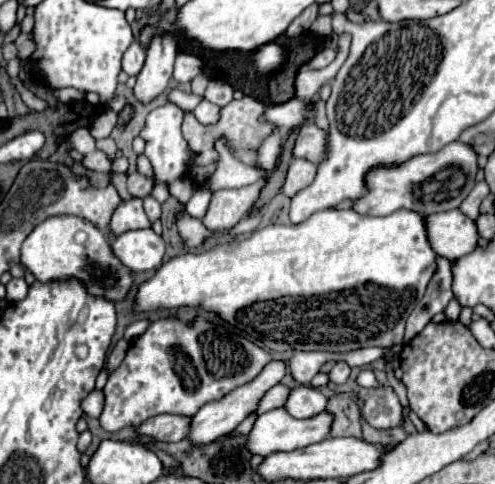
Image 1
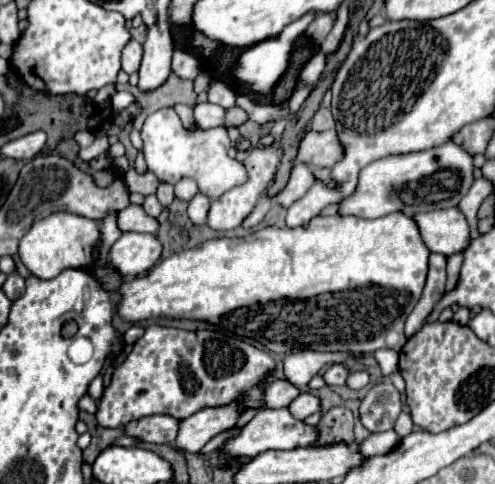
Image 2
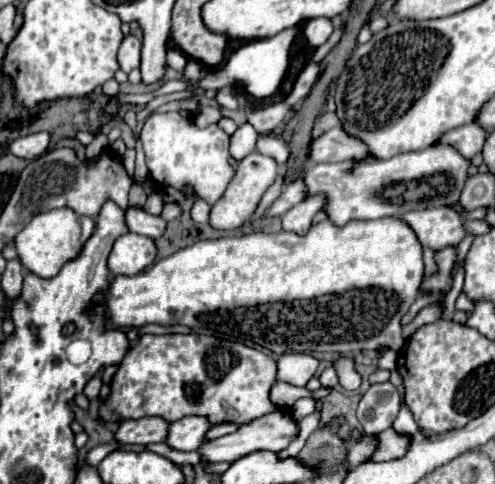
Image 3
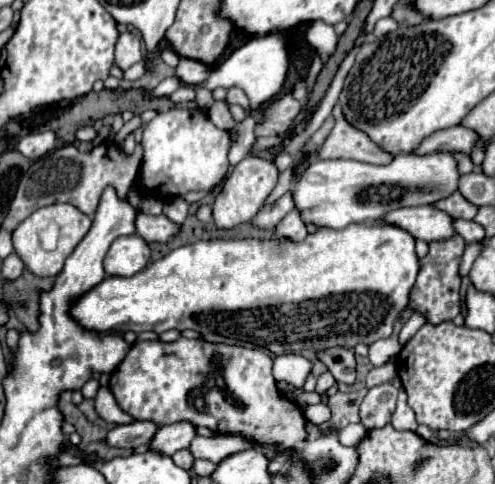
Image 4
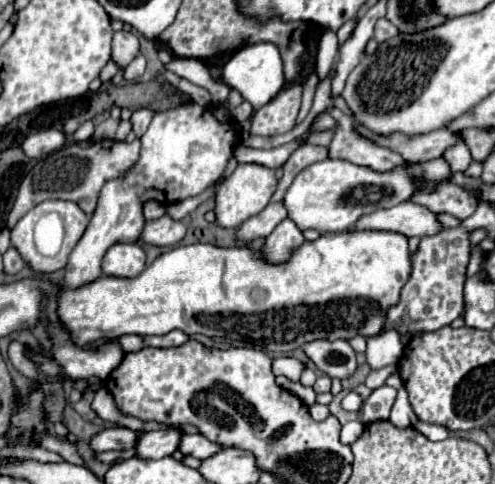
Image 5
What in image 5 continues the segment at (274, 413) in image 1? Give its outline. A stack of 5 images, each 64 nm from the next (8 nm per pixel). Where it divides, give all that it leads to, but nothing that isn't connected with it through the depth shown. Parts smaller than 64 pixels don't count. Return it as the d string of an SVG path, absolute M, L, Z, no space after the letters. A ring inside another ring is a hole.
M184 434L182 442L180 442L180 450L186 456L194 456L194 458L206 460L208 456L214 456L216 452L224 450L224 446L212 444L210 440L204 440L204 436L200 436L200 434Z

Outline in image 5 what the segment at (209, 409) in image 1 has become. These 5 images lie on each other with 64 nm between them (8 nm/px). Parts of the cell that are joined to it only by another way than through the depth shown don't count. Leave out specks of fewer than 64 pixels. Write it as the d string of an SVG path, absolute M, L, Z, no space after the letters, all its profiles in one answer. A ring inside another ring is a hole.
M178 428L146 432L136 444L138 456L140 458L154 458L154 460L172 456L180 448L180 436L184 436L184 434Z

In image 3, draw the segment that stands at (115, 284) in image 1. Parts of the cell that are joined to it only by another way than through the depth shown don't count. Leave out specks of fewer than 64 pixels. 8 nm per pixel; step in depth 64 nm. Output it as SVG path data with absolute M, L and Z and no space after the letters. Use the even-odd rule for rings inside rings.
M58 208L42 212L30 220L30 224L16 236L16 252L20 262L40 278L54 278L68 260L80 256L84 244L96 230L96 222L88 216L80 216L70 208Z

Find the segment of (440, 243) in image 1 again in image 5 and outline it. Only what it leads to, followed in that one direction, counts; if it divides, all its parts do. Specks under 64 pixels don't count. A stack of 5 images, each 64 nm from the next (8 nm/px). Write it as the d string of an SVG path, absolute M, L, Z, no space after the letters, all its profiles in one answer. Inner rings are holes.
M402 202L394 208L384 208L370 216L362 216L354 228L390 230L390 232L400 232L404 236L418 236L418 238L434 236L436 232L444 230L442 222L438 220L438 214L414 202Z

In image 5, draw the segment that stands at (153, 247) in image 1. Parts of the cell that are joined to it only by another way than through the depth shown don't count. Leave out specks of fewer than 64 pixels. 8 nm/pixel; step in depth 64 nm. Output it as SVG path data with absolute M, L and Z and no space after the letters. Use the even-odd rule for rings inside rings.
M116 242L108 248L102 260L102 272L106 276L134 278L146 266L146 252L138 242Z

